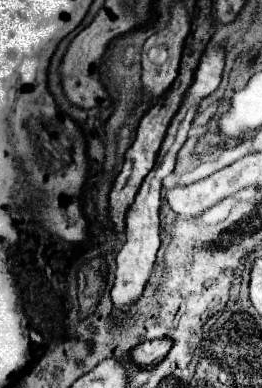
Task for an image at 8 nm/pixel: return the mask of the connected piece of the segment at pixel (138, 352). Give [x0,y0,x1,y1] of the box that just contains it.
[131,337,173,367]

